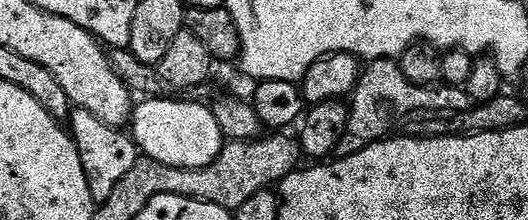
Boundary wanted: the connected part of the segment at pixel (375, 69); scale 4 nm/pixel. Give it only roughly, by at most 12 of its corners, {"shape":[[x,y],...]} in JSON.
{"shape":[[371,61],[352,92],[338,157],[387,140],[413,113],[463,113],[465,87],[417,85]]}

